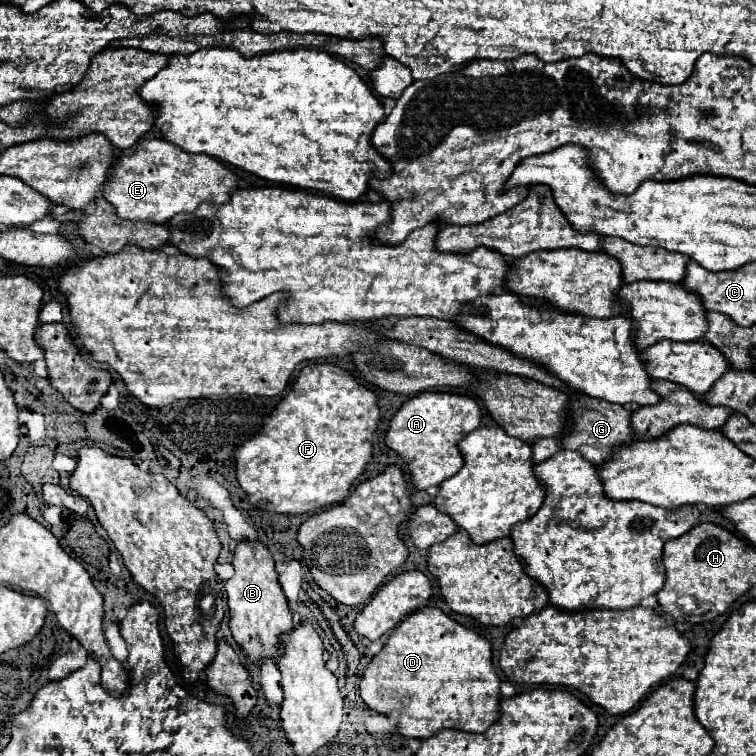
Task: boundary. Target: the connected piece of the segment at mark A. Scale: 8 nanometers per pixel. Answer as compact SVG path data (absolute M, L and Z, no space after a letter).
M420 392L408 402L404 402L402 408L392 418L390 428L386 432L386 446L396 450L408 462L408 470L414 486L426 490L428 486L442 484L446 478L454 476L462 468L464 458L462 452L458 450L458 442L466 438L470 432L474 432L480 424L482 424L482 408L474 396L454 394L454 392Z

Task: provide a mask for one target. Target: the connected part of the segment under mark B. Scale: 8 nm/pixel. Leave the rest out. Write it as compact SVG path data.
M238 540L234 548L232 566L236 574L226 580L228 608L230 608L230 630L236 644L252 662L278 656L278 636L292 630L292 612L274 570L270 550L260 540Z

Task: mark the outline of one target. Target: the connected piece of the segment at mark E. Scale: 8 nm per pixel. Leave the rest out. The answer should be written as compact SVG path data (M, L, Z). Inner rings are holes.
M140 140L134 154L118 156L118 164L110 170L110 178L104 184L104 198L116 208L116 214L122 220L130 222L150 222L150 224L168 224L170 218L182 212L194 212L202 202L222 206L230 202L230 194L234 190L240 190L240 178L226 166L222 166L220 160L206 156L206 154L190 154L182 148L162 140Z

